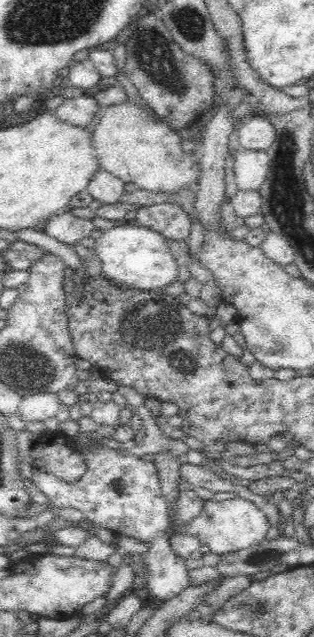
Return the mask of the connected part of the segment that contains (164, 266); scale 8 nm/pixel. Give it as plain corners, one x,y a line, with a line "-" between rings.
114,226
95,240
95,249
100,259
101,274
114,283
138,290
158,290
170,286
178,278
178,262
170,253
170,241
157,230
141,226

